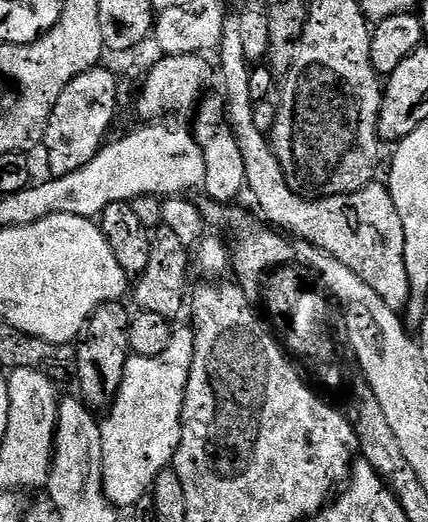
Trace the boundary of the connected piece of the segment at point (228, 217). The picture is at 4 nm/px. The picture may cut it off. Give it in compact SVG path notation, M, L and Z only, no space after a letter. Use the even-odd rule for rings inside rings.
M204 201L199 204L200 210L203 213L203 219L205 224L214 231L220 231L216 229L226 229L229 227L231 233L236 239L236 245L233 244L232 254L230 257L230 263L232 266L233 274L236 273L236 284L246 299L253 305L257 304L263 296L263 282L268 273L280 268L293 264L298 257L298 251L294 249L294 244L289 238L286 238L281 232L270 228L269 226L263 225L259 220L257 221L244 210L238 209L236 205L216 203L211 201Z

